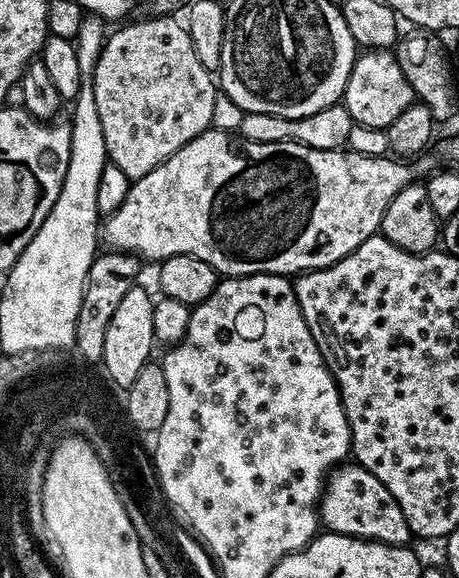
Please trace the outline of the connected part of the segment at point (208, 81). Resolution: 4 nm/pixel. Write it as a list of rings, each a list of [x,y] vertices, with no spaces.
[[[155,16],[144,22],[131,22],[120,30],[106,35],[101,56],[95,65],[95,73],[89,82],[90,93],[96,100],[104,130],[105,148],[109,162],[116,165],[130,180],[153,172],[173,152],[177,152],[189,140],[212,129],[213,104],[217,82],[212,71],[197,60],[193,40],[186,25],[175,16]]]

